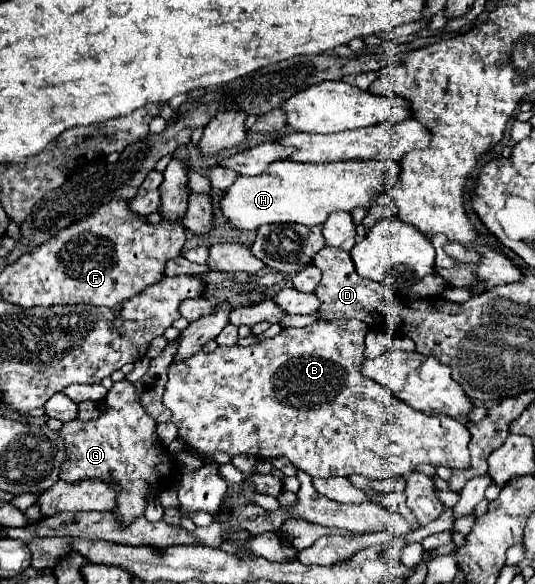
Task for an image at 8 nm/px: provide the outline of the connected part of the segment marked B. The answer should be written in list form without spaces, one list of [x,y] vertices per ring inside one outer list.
[[[337,319],[337,321],[317,321],[313,325],[307,325],[303,329],[283,329],[277,337],[273,339],[265,339],[257,345],[251,347],[217,347],[213,353],[203,353],[199,351],[197,355],[191,355],[189,359],[181,361],[181,363],[171,363],[169,365],[169,381],[165,385],[165,395],[163,395],[163,405],[173,413],[171,421],[179,427],[179,437],[183,437],[183,441],[201,457],[211,457],[215,451],[225,451],[229,455],[253,455],[253,457],[261,457],[261,459],[275,459],[279,455],[287,457],[297,469],[303,469],[307,475],[311,477],[333,477],[333,475],[365,475],[369,479],[387,479],[393,475],[411,475],[413,469],[419,463],[431,463],[431,465],[445,465],[449,469],[467,469],[469,467],[469,431],[463,423],[459,423],[457,419],[449,419],[445,415],[433,415],[433,413],[425,413],[425,411],[417,411],[413,407],[409,407],[407,403],[399,401],[397,397],[393,397],[389,393],[387,387],[381,387],[379,383],[367,379],[361,375],[361,361],[363,361],[363,351],[365,351],[365,335],[367,335],[369,327],[357,319]]]

